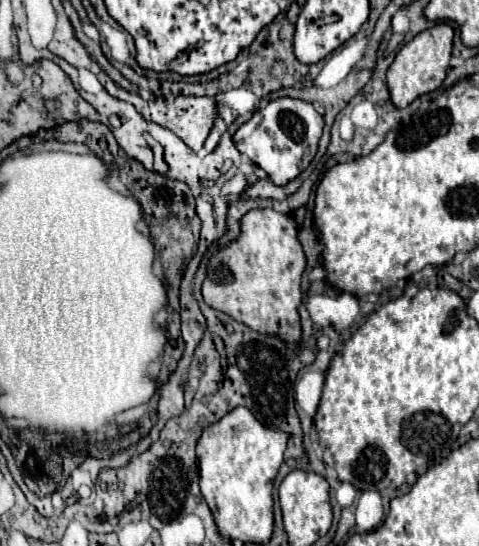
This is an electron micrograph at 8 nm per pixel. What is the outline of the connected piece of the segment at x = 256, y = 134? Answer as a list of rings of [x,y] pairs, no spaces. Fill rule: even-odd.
[[[279,98],[263,104],[253,118],[235,132],[233,142],[241,154],[267,172],[275,186],[285,186],[285,182],[297,178],[315,158],[323,124],[323,116],[313,104],[295,98]]]

